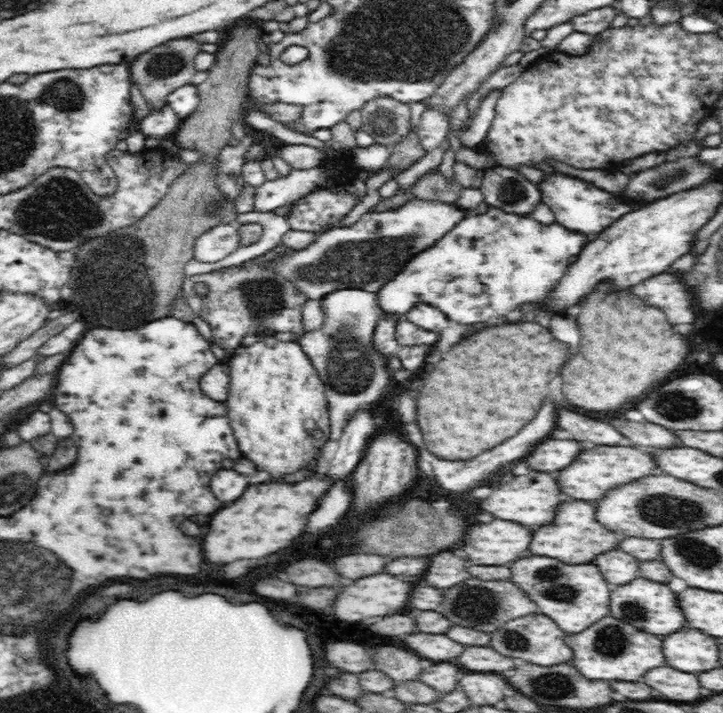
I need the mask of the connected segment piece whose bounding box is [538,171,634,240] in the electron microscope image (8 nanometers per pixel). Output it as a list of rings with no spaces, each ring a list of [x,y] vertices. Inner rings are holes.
[[[544,171],[544,180],[538,184],[538,187],[542,193],[542,202],[554,213],[555,222],[568,230],[573,230],[574,233],[581,233],[584,238],[591,238],[591,240],[600,232],[604,232],[604,228],[608,228],[610,224],[620,220],[624,214],[634,210],[634,206],[626,200],[626,196],[622,198],[622,196],[610,194],[581,179],[568,178],[566,174],[562,176],[562,173],[557,171],[551,171],[550,174],[545,174]],[[596,194],[598,194],[598,200],[596,200]],[[588,196],[594,196],[594,200],[592,198],[586,200]]]

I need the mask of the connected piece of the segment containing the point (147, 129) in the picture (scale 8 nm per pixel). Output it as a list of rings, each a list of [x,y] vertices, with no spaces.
[[[167,105],[160,108],[158,112],[150,113],[142,118],[137,130],[144,134],[144,149],[160,146],[163,139],[174,136],[181,121],[182,119]]]

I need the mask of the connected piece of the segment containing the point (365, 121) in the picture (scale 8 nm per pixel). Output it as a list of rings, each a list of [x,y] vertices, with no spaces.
[[[380,98],[364,106],[361,114],[362,129],[376,143],[393,145],[410,132],[410,110],[410,104]]]

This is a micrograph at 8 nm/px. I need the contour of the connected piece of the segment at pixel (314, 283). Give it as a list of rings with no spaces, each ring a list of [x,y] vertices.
[[[408,200],[392,210],[363,214],[352,226],[331,228],[320,233],[310,246],[276,258],[269,263],[269,268],[290,278],[312,300],[344,289],[377,293],[414,254],[434,246],[446,231],[470,212],[466,209],[459,212],[443,202]]]

